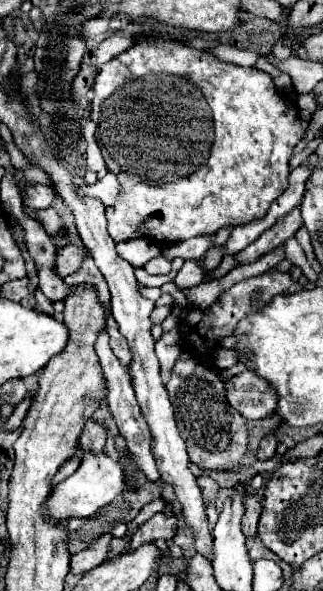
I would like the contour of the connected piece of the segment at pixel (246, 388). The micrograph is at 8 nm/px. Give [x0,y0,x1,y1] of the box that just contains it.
[224,371,276,419]

